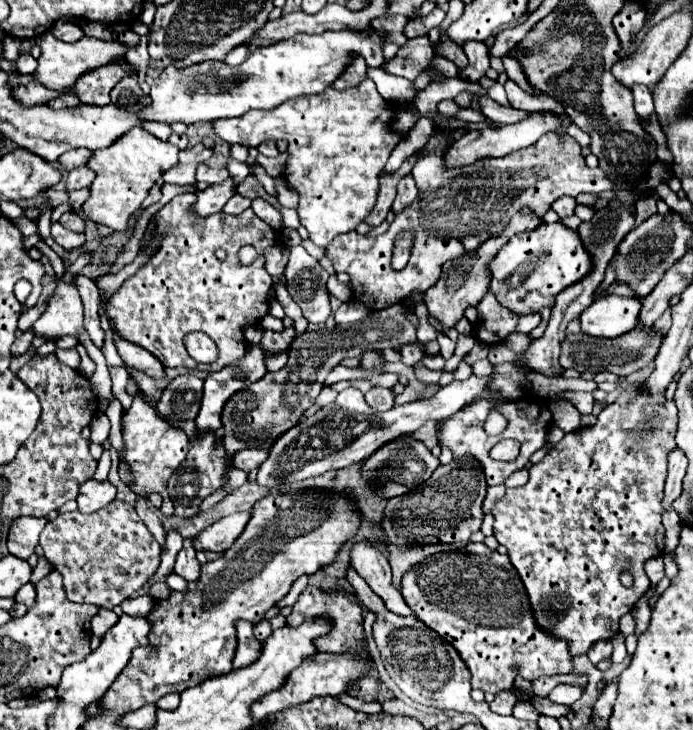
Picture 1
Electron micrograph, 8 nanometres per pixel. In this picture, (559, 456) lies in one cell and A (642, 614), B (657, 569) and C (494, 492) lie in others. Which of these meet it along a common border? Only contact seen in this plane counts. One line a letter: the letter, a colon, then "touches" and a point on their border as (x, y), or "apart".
A: touches (638, 599)
B: touches (645, 570)
C: touches (497, 501)

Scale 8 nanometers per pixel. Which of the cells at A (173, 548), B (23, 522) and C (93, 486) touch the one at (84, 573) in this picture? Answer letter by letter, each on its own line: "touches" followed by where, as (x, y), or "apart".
A: touches (158, 566)
B: touches (41, 532)
C: touches (96, 509)

